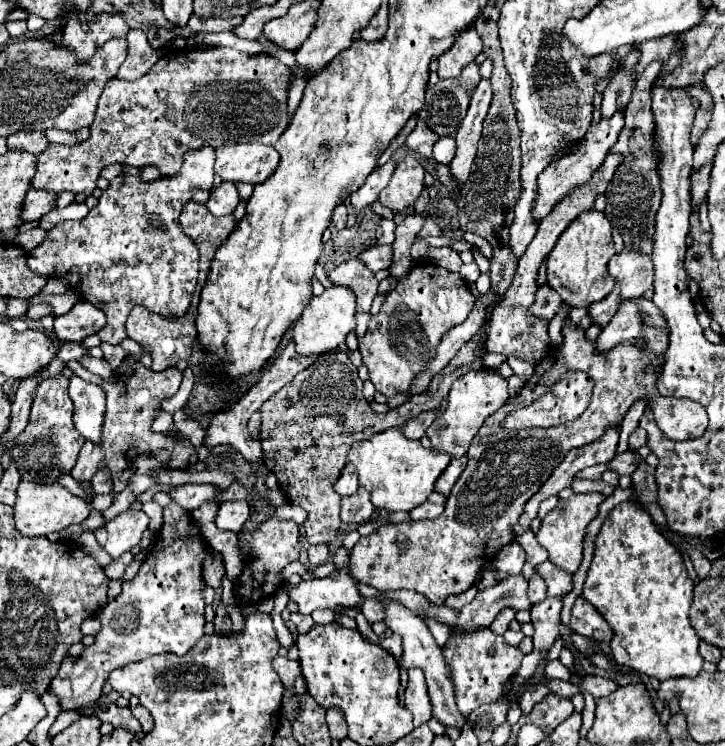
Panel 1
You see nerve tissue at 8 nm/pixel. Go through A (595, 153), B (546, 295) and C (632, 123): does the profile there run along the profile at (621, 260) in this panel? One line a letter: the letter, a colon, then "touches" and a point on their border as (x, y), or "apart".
A: apart
B: apart
C: touches (637, 250)

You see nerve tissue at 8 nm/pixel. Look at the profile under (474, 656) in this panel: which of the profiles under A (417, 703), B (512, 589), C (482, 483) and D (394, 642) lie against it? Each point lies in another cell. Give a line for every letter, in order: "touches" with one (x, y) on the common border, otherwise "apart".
A: apart
B: touches (470, 632)
C: apart
D: apart

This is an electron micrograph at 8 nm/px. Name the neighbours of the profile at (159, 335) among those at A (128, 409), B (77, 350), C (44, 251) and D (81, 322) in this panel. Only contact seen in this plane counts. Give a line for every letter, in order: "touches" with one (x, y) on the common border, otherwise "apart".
A: touches (163, 370)
B: apart
C: touches (152, 312)
D: apart

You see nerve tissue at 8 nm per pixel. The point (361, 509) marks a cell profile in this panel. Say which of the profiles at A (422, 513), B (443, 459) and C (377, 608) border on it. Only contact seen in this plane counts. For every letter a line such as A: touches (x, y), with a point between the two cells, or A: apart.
A: apart
B: touches (370, 495)
C: apart

